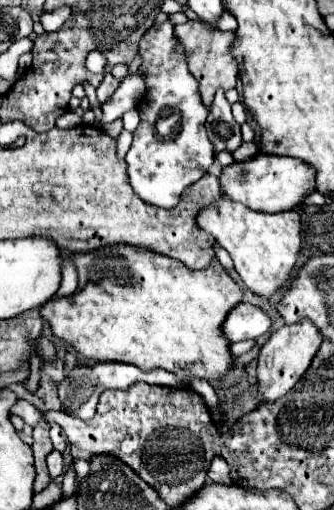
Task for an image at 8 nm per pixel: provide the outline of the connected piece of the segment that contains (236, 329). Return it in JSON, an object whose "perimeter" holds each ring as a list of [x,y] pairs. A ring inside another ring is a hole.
{"perimeter":[[[239,303],[225,319],[225,335],[231,343],[243,339],[257,339],[271,329],[271,319],[255,305]]]}

